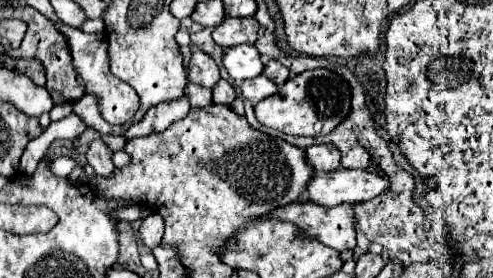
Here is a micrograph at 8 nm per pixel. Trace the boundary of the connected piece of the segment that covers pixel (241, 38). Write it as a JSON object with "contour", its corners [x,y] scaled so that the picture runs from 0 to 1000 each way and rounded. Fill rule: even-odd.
{"contour":[[[460,65],[436,101],[432,144],[452,173],[469,173],[481,158],[517,158],[521,108],[525,79],[517,65]]]}

